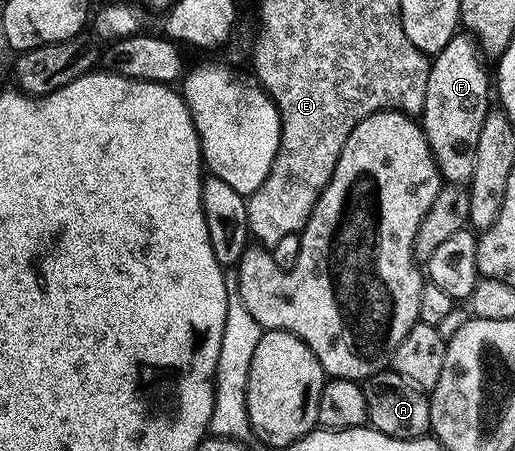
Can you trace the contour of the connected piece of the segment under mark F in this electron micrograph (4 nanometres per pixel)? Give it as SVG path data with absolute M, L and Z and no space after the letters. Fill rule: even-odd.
M458 32L453 35L451 40L447 40L447 48L443 48L438 54L432 55L429 63L429 75L427 76L427 100L423 104L423 108L420 112L419 122L425 131L425 139L428 140L430 146L433 147L433 156L437 159L437 166L441 169L442 175L450 183L453 184L465 184L473 176L473 169L475 168L475 144L479 144L479 128L483 124L483 120L489 115L491 109L491 74L485 71L482 55L479 53L479 47L477 45L476 38L468 32Z

